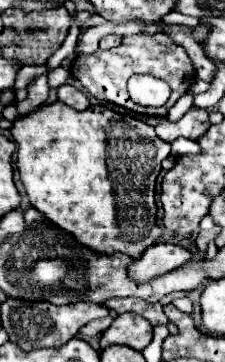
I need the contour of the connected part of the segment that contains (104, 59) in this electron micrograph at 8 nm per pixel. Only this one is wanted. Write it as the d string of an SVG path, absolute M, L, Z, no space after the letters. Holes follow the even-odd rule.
M158 32L152 36L140 34L140 36L126 36L122 38L122 44L110 50L96 50L92 54L78 54L78 58L72 64L72 74L80 80L80 84L84 86L84 90L88 90L96 100L100 102L112 102L118 106L124 106L132 112L140 112L140 114L152 114L152 116L164 116L168 112L168 108L184 94L190 90L192 82L196 80L194 74L194 64L190 60L190 56L186 54L184 48L176 46L166 34ZM132 74L154 74L162 80L166 80L172 88L172 96L166 102L166 106L162 108L148 108L148 106L138 106L130 100L128 90L126 90L126 82Z

